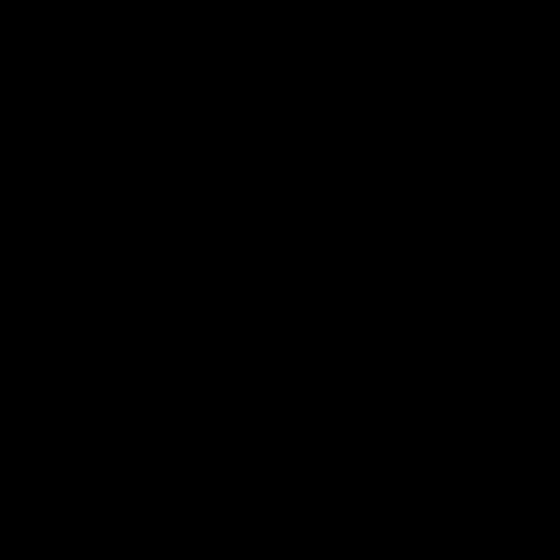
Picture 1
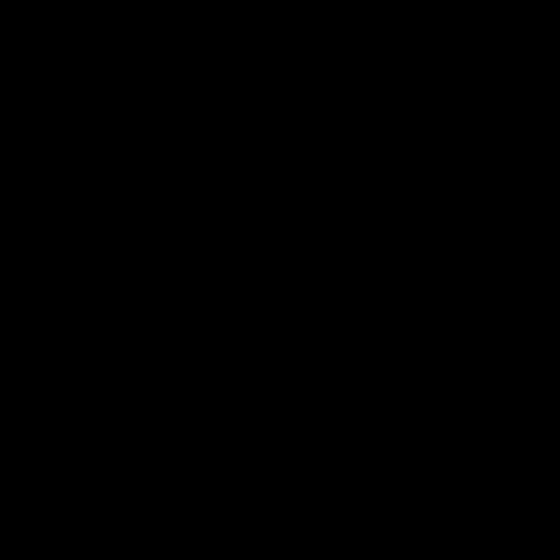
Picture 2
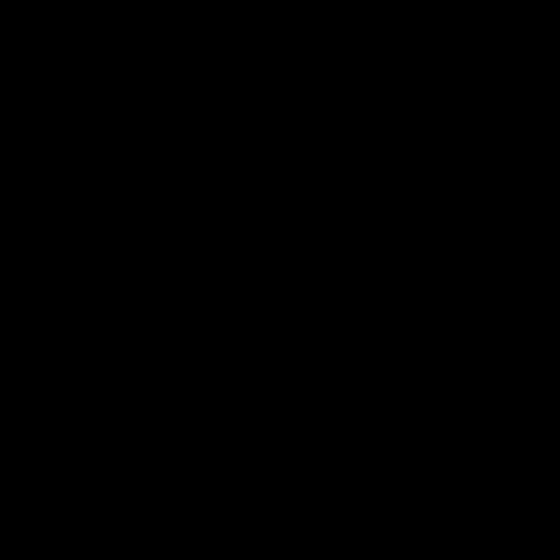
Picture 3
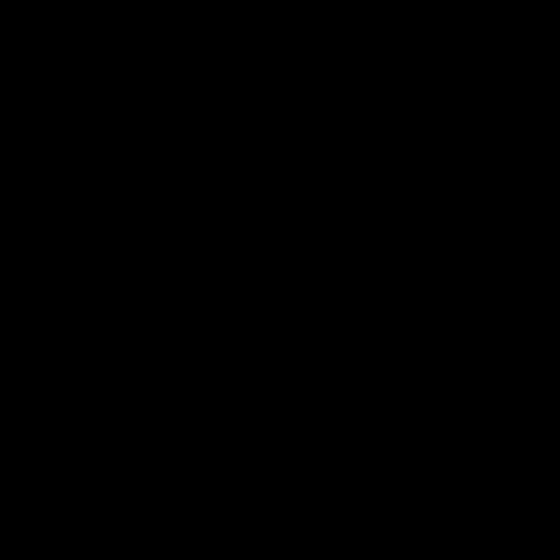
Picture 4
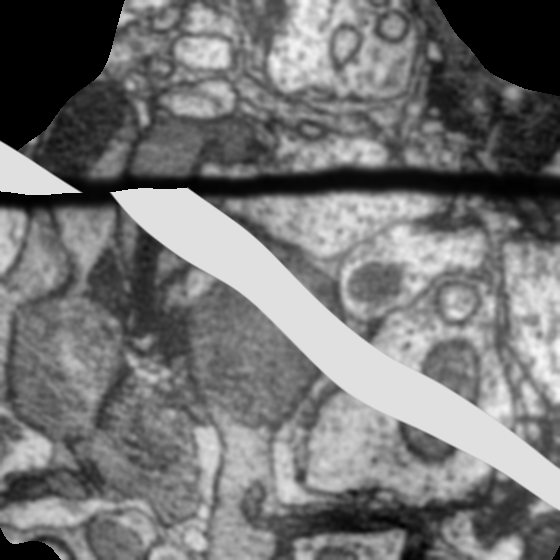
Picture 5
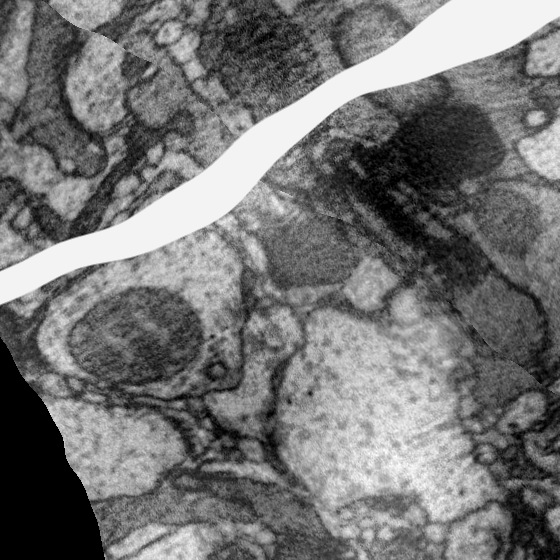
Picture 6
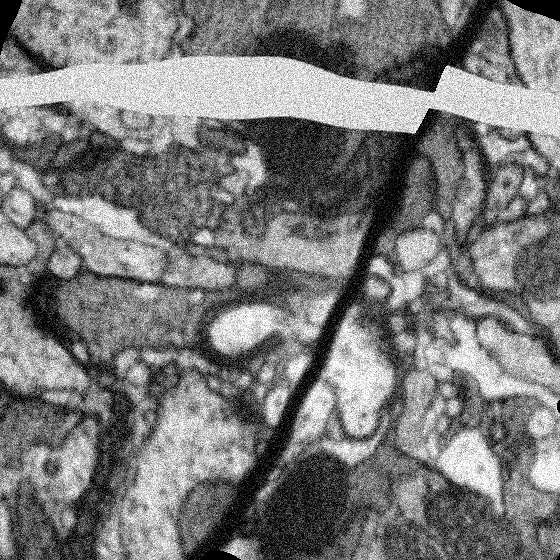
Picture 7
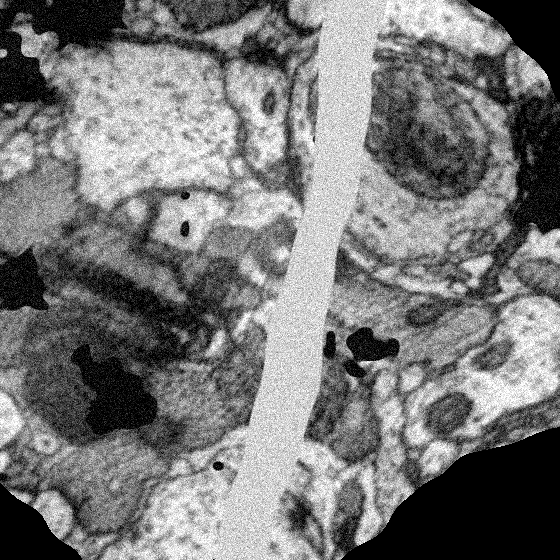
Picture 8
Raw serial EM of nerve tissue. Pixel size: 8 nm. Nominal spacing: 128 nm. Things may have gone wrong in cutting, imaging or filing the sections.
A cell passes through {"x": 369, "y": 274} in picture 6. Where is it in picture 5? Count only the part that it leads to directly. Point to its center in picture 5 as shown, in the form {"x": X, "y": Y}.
{"x": 199, "y": 280}

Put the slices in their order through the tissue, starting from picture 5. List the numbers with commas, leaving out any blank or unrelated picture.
5, 6, 8, 7

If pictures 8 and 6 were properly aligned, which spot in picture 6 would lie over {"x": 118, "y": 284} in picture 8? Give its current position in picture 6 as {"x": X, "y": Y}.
{"x": 392, "y": 230}

